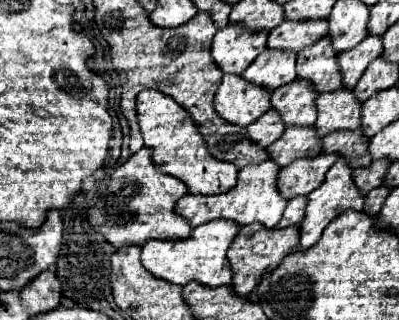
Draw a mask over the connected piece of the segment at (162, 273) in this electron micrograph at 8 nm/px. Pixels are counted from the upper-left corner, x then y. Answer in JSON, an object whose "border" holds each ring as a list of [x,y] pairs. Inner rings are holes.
{"border":[[[212,220],[194,228],[190,238],[186,240],[150,240],[142,246],[142,264],[152,276],[168,280],[172,284],[184,286],[190,280],[198,280],[206,282],[206,286],[222,286],[226,282],[232,282],[232,268],[226,252],[240,228],[242,226],[232,220]]]}

